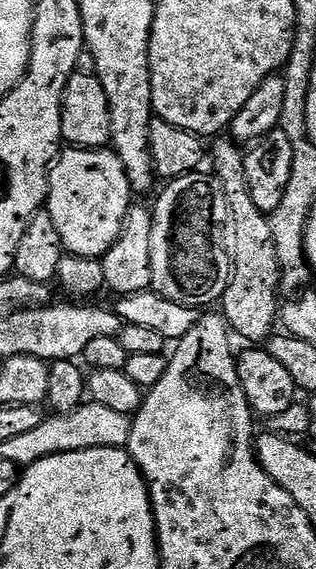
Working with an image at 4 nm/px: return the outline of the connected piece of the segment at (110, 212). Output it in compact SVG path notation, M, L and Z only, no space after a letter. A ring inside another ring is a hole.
M73 147L52 163L45 210L57 225L66 254L90 259L103 256L117 241L132 206L131 182L114 151Z

